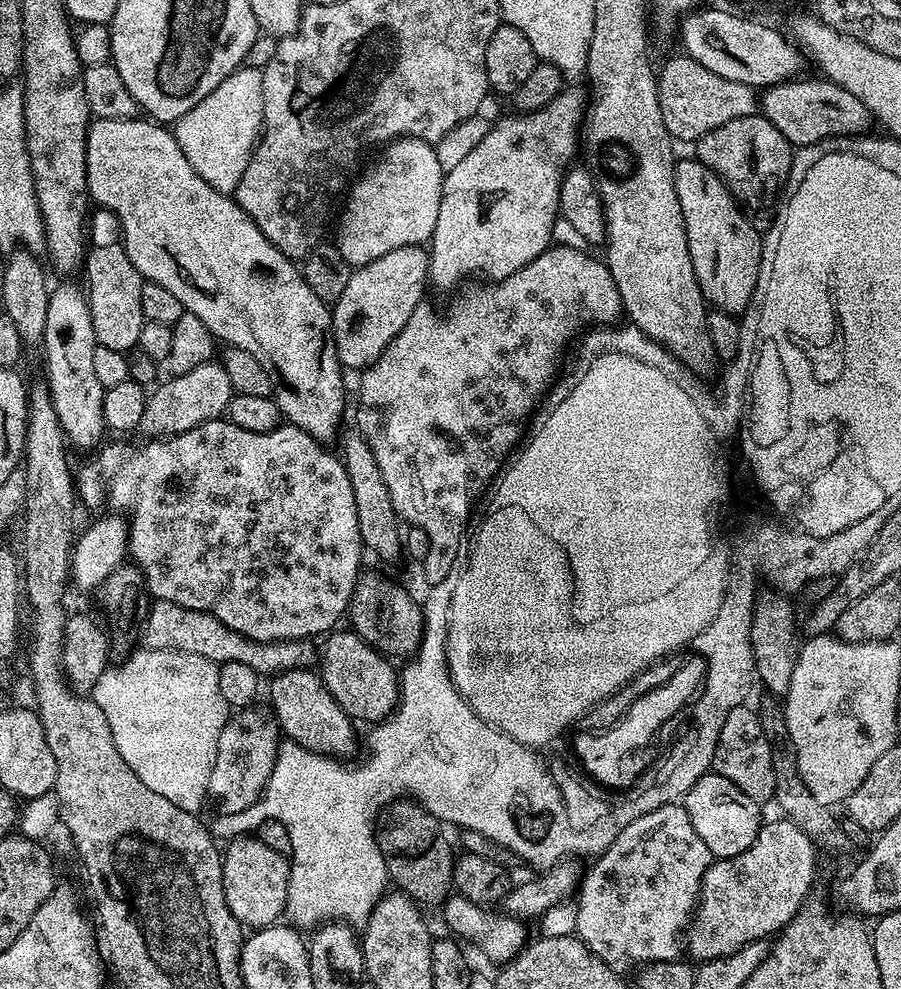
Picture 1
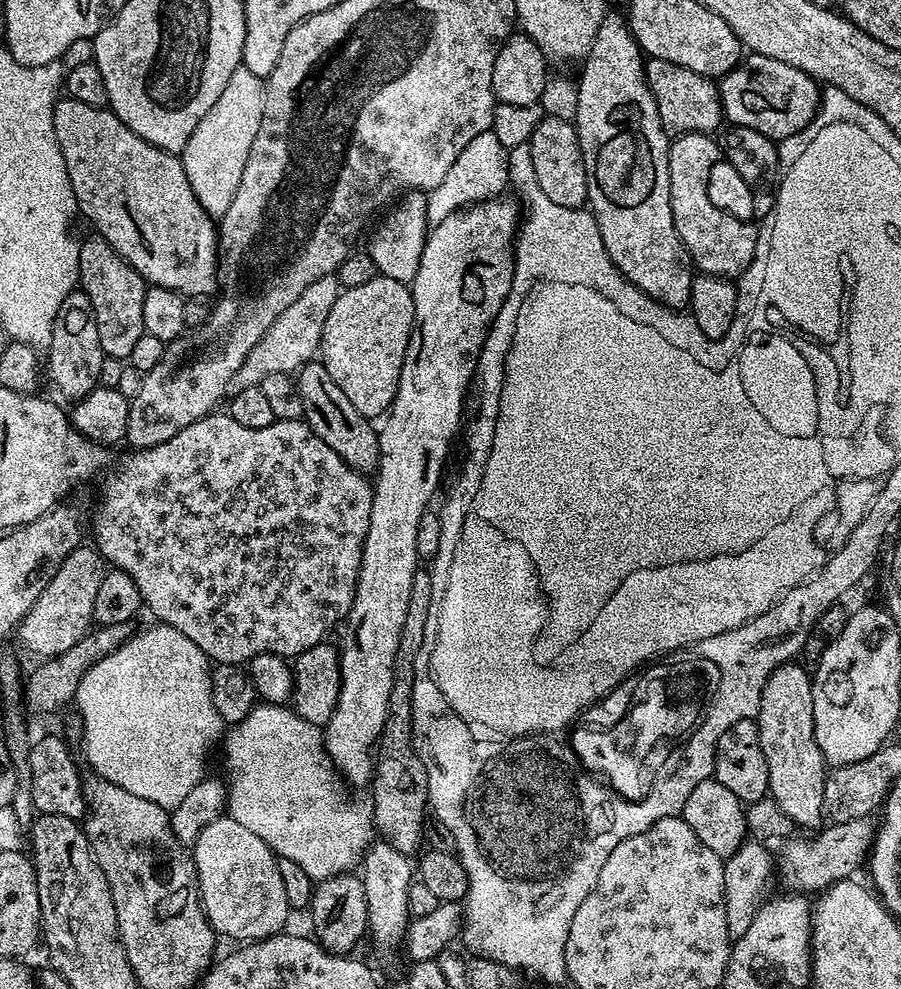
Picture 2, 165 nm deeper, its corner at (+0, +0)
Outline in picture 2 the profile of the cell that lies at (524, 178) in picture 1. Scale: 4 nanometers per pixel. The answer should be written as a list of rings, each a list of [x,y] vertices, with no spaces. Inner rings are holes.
[[[493,198],[469,204],[461,211],[451,212],[443,222],[435,225],[429,231],[418,274],[410,285],[416,326],[412,329],[406,358],[402,362],[396,397],[383,417],[384,429],[381,427],[378,432],[380,466],[374,476],[370,526],[366,530],[354,602],[346,621],[348,637],[344,640],[344,648],[339,649],[340,693],[334,714],[326,725],[328,759],[349,785],[367,785],[374,775],[374,749],[388,720],[390,686],[394,682],[394,654],[398,654],[398,638],[402,634],[402,622],[406,622],[406,606],[410,606],[410,586],[414,586],[414,574],[420,560],[418,522],[424,512],[429,511],[431,504],[428,503],[444,476],[444,463],[448,460],[452,439],[464,416],[464,395],[470,392],[470,385],[478,372],[476,363],[479,360],[481,363],[492,324],[510,294],[511,280],[516,278],[514,241],[522,223],[522,208],[515,199],[504,199]]]

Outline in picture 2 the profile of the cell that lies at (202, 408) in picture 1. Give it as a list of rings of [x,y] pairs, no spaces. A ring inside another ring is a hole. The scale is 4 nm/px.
[[[335,275],[318,278],[318,282],[306,286],[302,294],[298,294],[298,302],[286,306],[282,314],[274,322],[272,329],[257,342],[246,354],[246,362],[234,374],[231,387],[255,388],[266,378],[266,374],[299,373],[305,364],[315,361],[320,351],[322,330],[326,326],[326,318],[330,315],[330,306],[340,297],[342,285]]]

